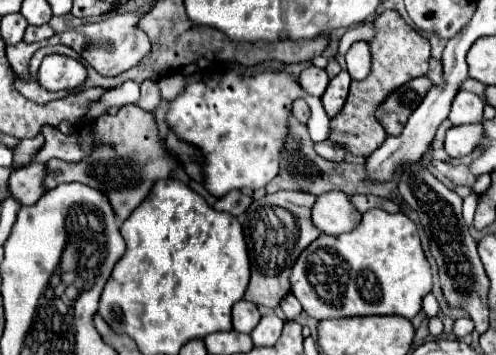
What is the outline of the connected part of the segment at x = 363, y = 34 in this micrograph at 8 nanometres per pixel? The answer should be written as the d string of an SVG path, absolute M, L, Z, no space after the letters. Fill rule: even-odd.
M365 21L353 29L347 29L347 33L341 37L341 43L339 43L338 54L345 55L347 49L351 47L351 43L355 41L371 41L375 37L375 27L373 27L373 21Z

